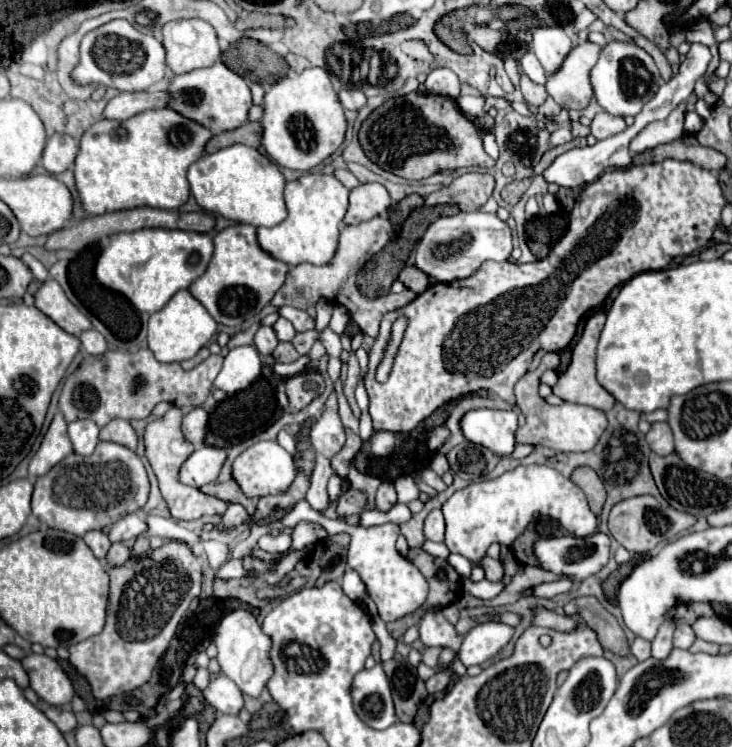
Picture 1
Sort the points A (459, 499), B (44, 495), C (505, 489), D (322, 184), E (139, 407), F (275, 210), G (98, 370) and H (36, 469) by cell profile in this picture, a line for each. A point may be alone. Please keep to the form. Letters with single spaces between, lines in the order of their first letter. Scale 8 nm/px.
A C
B
D
E G
F
H

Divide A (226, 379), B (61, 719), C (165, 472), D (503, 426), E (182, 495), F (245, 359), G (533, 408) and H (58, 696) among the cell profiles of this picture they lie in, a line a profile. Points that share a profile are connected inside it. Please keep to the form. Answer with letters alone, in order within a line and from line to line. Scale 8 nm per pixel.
A F
B
C E
D
G
H

